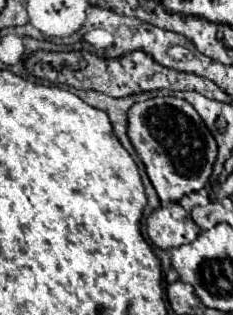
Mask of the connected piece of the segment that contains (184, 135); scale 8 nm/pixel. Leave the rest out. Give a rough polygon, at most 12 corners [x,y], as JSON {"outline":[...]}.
{"outline":[[157,96],[129,138],[161,202],[201,190],[217,142],[195,108]]}

